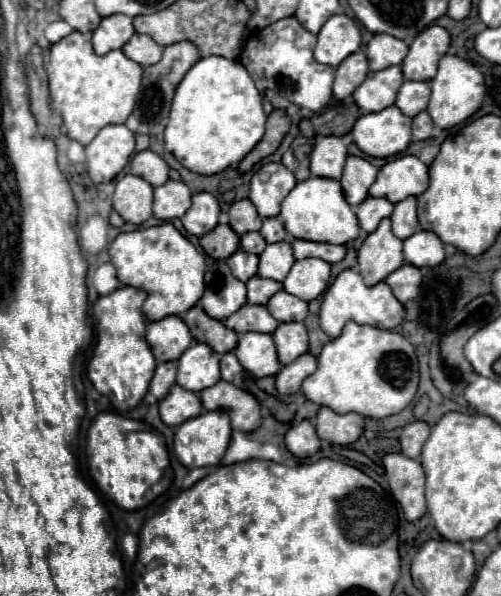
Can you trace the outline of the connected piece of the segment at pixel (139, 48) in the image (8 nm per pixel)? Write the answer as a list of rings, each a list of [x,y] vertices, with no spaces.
[[[135,33],[123,47],[123,53],[133,59],[135,63],[147,67],[147,65],[153,65],[161,59],[161,53],[163,49],[149,37],[149,35],[139,35]]]

